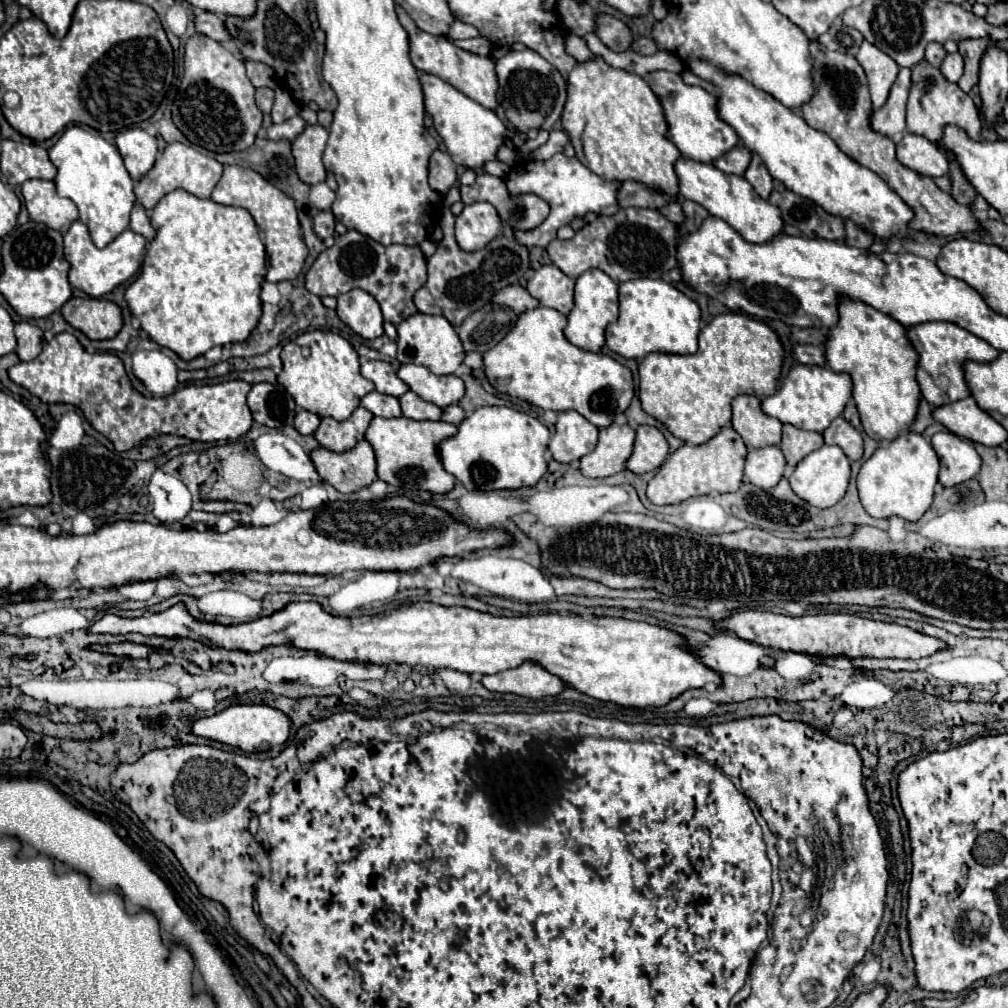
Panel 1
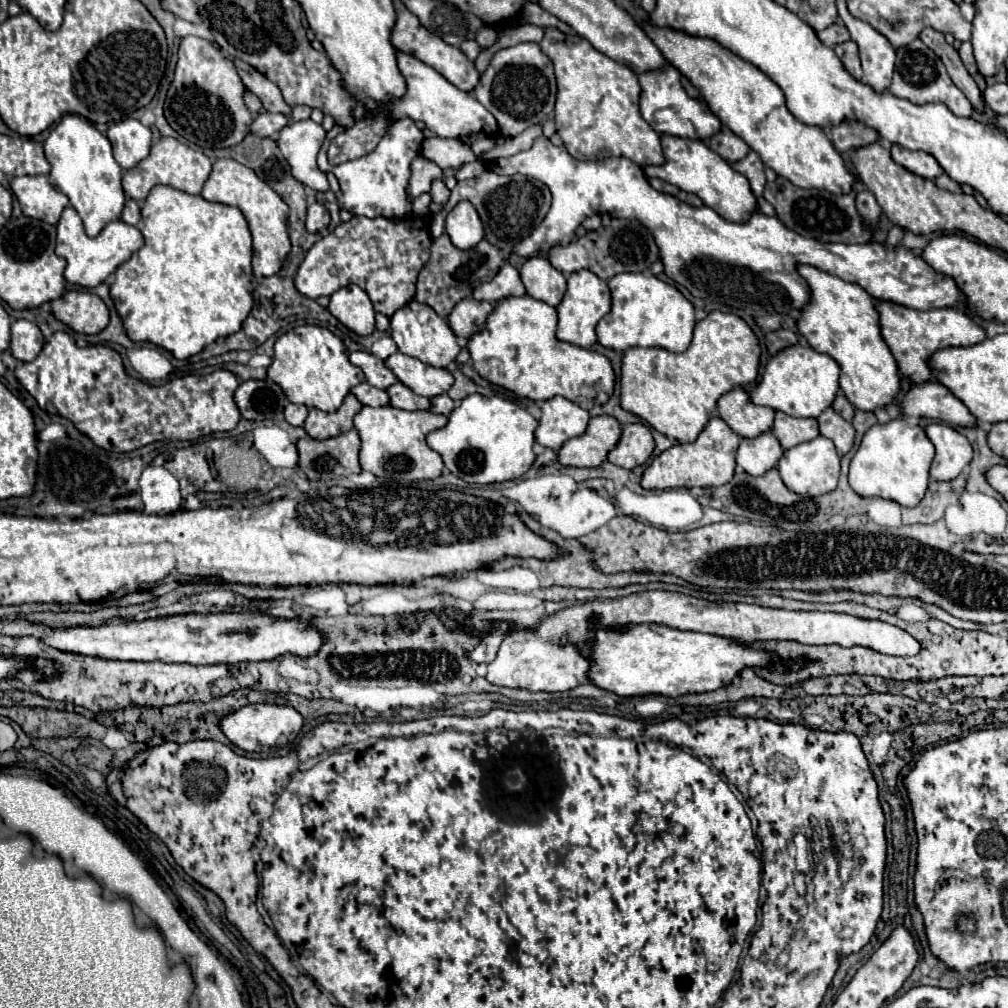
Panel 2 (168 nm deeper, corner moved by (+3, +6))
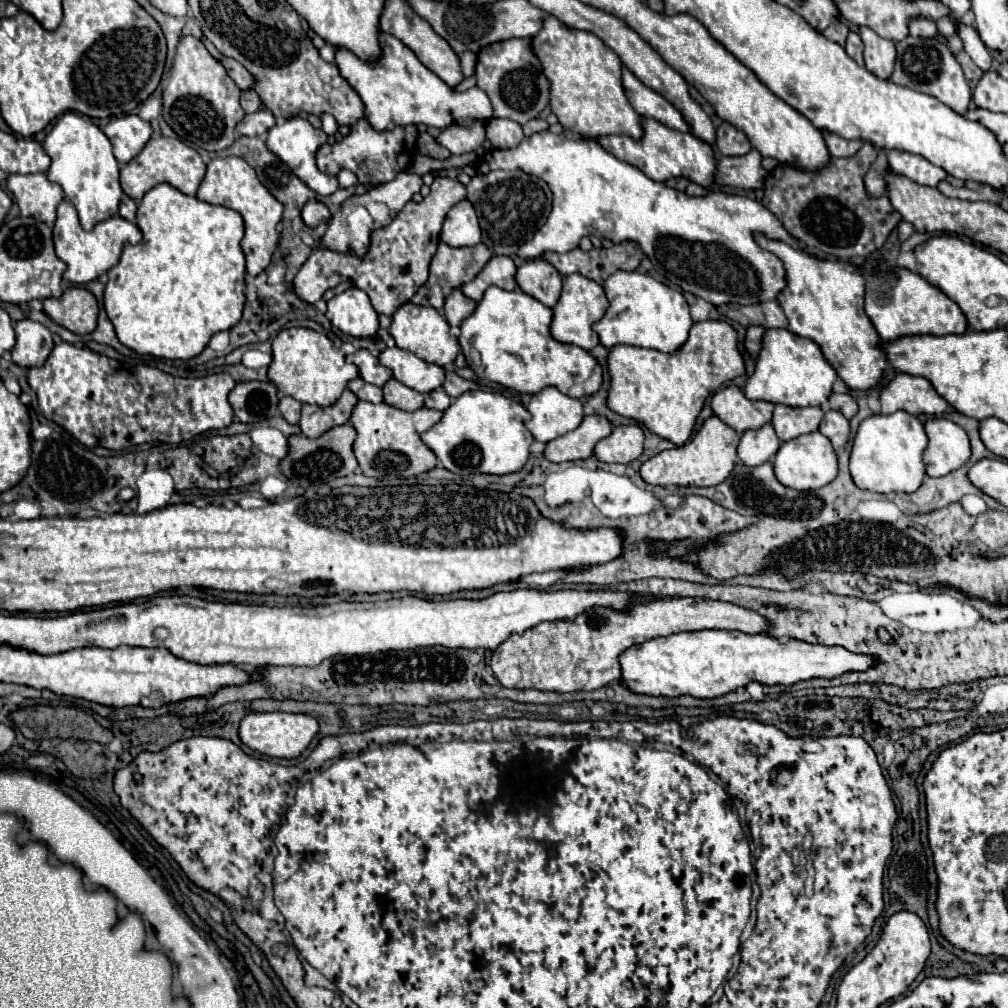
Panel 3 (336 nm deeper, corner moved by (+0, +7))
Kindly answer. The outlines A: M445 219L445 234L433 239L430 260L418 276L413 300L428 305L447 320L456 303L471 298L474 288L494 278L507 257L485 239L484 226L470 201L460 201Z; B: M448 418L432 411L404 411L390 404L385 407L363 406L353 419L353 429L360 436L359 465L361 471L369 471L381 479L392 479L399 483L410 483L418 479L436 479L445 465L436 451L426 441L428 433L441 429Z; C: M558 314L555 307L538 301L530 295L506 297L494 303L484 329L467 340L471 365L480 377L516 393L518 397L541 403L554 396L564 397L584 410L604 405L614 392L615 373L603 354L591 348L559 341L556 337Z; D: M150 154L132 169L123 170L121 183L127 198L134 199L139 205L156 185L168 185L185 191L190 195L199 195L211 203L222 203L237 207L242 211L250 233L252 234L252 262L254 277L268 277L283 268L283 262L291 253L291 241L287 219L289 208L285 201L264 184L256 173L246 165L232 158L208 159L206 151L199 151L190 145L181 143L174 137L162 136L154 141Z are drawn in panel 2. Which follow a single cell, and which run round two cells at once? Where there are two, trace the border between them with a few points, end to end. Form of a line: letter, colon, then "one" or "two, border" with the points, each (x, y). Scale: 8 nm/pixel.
A: two, border (445, 233), (457, 248), (462, 249), (471, 248), (484, 238)
B: one
C: one
D: two, border (213, 161), (207, 177), (200, 193)

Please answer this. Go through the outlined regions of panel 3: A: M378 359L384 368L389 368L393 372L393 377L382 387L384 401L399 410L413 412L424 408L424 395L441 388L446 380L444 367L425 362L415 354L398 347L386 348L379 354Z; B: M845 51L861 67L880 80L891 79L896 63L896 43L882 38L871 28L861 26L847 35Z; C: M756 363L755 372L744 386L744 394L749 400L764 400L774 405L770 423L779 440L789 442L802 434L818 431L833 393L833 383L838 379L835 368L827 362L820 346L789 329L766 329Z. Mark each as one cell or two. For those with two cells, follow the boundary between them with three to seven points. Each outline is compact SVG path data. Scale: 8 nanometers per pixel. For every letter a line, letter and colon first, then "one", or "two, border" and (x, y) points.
A: two, border (393, 377), (409, 386), (424, 394)
B: two, border (855, 29), (863, 45), (864, 66)
C: two, border (774, 405), (776, 403), (783, 403), (793, 407), (808, 407), (812, 405), (824, 408)

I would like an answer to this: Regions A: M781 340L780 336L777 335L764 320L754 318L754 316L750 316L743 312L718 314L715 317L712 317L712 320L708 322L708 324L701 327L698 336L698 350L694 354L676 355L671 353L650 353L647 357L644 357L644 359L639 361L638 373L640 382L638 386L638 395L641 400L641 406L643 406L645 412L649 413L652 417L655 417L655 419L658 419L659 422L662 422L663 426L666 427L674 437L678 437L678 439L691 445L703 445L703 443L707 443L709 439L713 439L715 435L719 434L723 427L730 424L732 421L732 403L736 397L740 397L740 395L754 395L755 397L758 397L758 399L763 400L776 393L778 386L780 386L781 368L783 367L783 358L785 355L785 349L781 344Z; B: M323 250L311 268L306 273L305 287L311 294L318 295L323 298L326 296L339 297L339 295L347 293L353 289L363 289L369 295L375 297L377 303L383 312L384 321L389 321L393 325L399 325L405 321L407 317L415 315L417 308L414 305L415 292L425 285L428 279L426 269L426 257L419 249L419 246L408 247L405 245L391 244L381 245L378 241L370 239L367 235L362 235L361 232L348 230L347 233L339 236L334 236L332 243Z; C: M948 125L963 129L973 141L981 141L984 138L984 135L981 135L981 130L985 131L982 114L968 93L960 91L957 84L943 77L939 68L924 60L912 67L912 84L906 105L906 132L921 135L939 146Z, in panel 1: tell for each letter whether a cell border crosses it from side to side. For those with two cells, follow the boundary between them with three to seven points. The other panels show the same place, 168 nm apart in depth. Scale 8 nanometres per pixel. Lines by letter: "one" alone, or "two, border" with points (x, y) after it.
A: one
B: one
C: one

